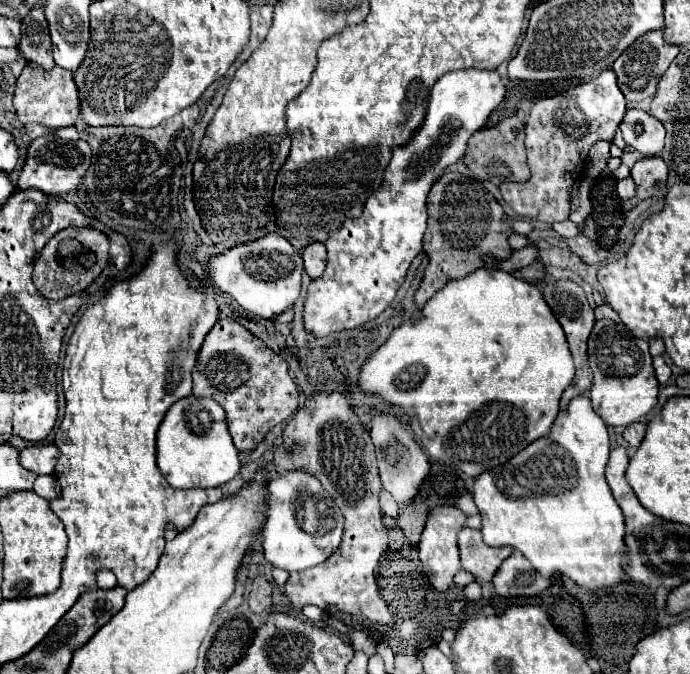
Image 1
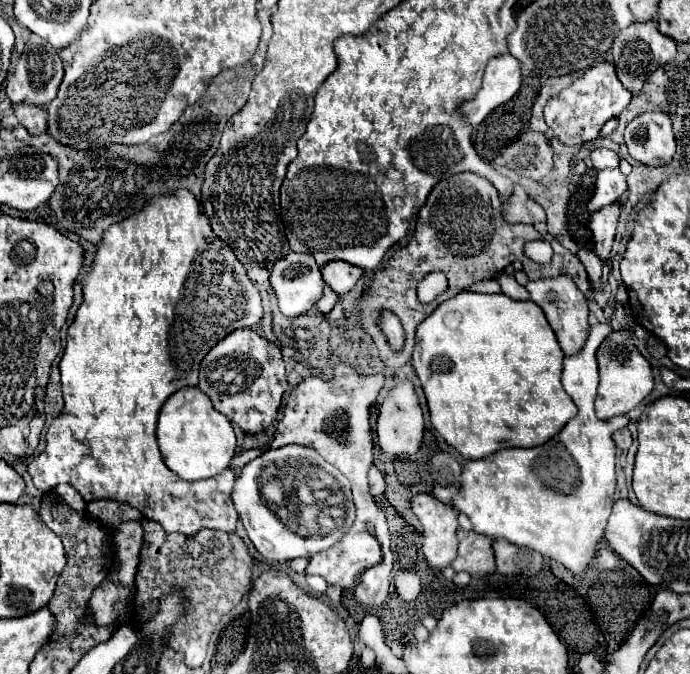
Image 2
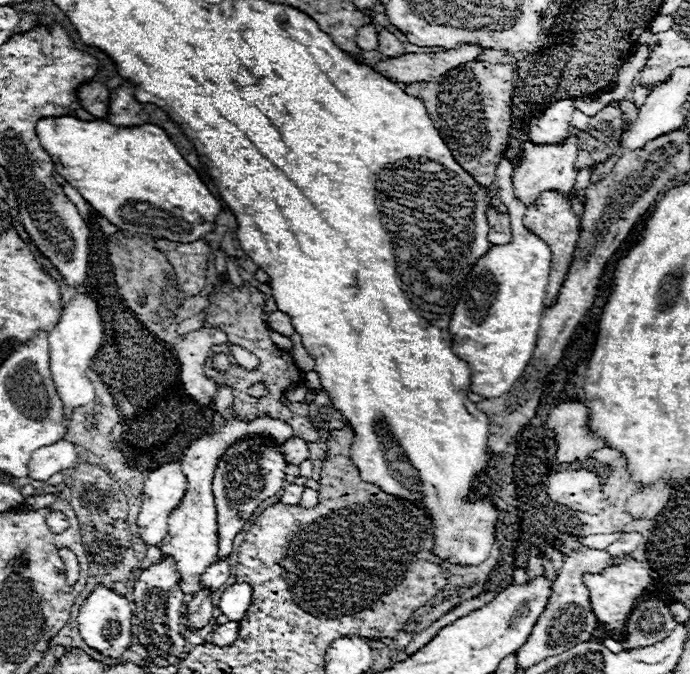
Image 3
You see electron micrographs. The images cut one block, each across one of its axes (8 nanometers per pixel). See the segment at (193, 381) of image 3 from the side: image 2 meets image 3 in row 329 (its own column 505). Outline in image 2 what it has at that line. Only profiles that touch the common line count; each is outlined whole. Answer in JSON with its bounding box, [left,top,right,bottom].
[502,184,544,224]

